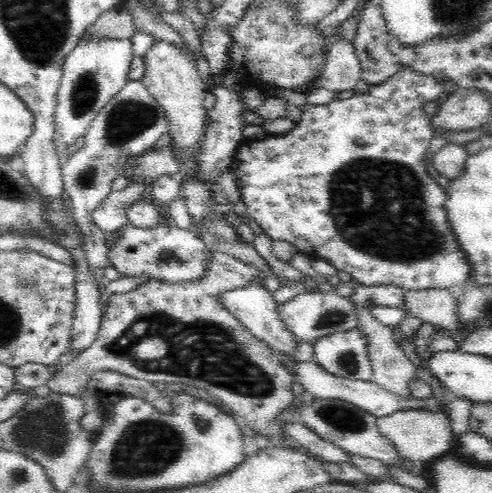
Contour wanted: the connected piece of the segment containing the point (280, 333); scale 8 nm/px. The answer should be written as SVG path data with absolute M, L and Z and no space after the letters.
M260 282L255 284L246 284L245 287L229 291L224 295L220 295L220 301L232 315L250 329L252 334L263 340L273 351L285 356L292 356L296 352L296 337L292 335L292 331L286 327L286 323L280 319L278 315L278 306L276 300L272 297L271 287Z

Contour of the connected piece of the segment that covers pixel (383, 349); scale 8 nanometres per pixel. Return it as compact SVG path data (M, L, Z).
M366 308L360 310L360 325L357 327L367 338L367 351L373 370L372 381L379 384L382 388L396 395L400 395L400 397L404 397L404 399L412 397L408 390L408 385L412 379L416 378L416 367L408 357L406 357L406 354L399 343L396 331L391 327L380 323L372 316L370 309L366 310Z

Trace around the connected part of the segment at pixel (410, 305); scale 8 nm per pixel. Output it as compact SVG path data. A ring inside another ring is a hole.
M448 289L410 290L404 295L403 308L424 323L436 325L442 330L461 329L458 321L458 298Z

